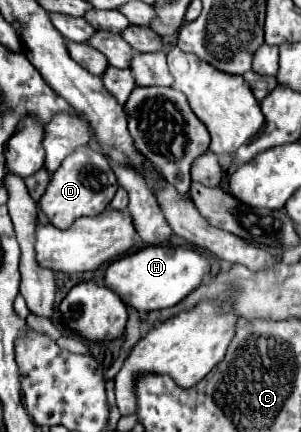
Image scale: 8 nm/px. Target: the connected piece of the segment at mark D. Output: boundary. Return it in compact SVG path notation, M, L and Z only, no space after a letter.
M85 145L85 147L77 149L75 153L71 153L61 163L61 167L51 175L51 181L47 185L45 195L41 197L39 207L55 227L67 229L81 215L101 213L109 205L109 201L113 199L117 189L119 189L119 185L109 167L107 157L103 153L91 149L89 145Z

